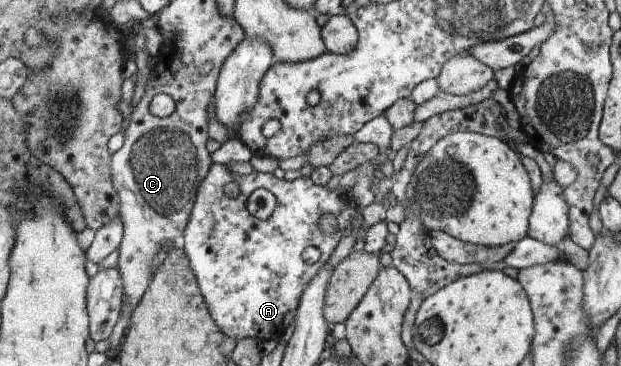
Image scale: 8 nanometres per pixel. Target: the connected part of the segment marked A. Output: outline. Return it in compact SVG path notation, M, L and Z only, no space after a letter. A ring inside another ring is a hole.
M214 163L196 195L195 210L188 220L188 226L185 227L180 248L188 257L205 304L208 305L208 311L221 331L236 341L255 338L261 343L281 338L296 318L304 290L323 263L330 259L340 239L345 236L345 231L352 227L351 216L354 213L355 206L352 206L338 190L330 191L327 186L317 186L309 177L302 176L289 182L277 179L273 174L256 171L250 175L239 175L225 165ZM234 181L239 183L241 194L231 199L224 193L223 187ZM258 188L268 190L276 198L275 210L267 220L256 219L246 209L248 198ZM326 214L335 217L335 232L324 233L320 229L321 217ZM307 247L315 247L321 252L320 259L315 263L307 263L303 259L303 251Z

